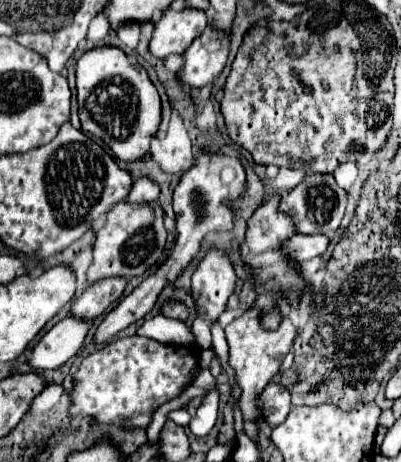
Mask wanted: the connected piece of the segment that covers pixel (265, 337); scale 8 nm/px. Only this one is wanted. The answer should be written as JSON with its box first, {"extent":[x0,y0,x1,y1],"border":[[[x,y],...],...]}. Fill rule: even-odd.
{"extent":[218,291,296,445],"border":[[[268,291],[268,293],[262,293],[258,295],[254,307],[242,315],[240,319],[232,321],[228,327],[226,327],[226,339],[228,339],[228,345],[230,345],[230,357],[228,357],[228,365],[234,369],[236,373],[236,385],[242,389],[240,397],[234,399],[230,397],[226,407],[224,407],[224,423],[218,431],[218,443],[220,445],[226,445],[232,441],[236,441],[236,431],[234,431],[234,409],[238,407],[242,411],[242,417],[244,417],[244,433],[248,437],[252,437],[254,443],[258,443],[258,417],[260,417],[260,393],[264,391],[264,387],[270,383],[270,379],[280,373],[280,367],[282,367],[282,361],[286,357],[286,353],[292,349],[292,341],[296,337],[296,331],[294,331],[294,325],[290,323],[288,319],[288,313],[290,313],[290,307],[286,303],[280,303],[282,307],[282,313],[286,315],[284,321],[280,323],[280,327],[276,331],[266,331],[262,329],[262,323],[260,323],[260,311],[266,311],[272,307],[274,303],[274,293]]]}

